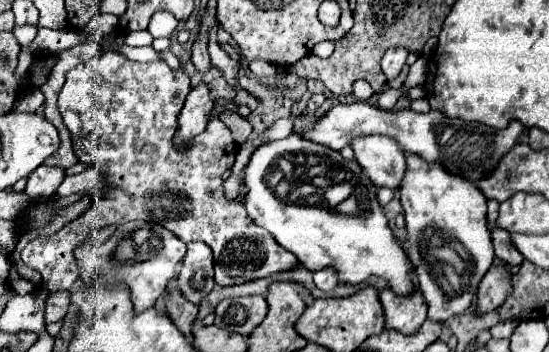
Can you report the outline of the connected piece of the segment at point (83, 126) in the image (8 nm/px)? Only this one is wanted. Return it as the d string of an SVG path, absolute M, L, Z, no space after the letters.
M104 49L98 57L80 63L66 75L66 81L58 97L58 108L64 117L66 127L70 129L74 151L80 161L86 161L94 169L104 173L112 189L104 197L96 199L96 203L86 213L82 213L82 217L74 219L58 233L50 237L36 237L24 247L22 261L28 267L42 273L44 289L72 289L74 281L80 275L78 263L74 259L74 249L92 231L112 223L120 225L134 219L162 225L184 243L204 241L214 251L214 277L218 285L238 285L298 265L298 259L290 255L290 251L282 249L282 245L278 245L278 241L274 241L270 233L266 233L250 217L246 217L246 209L242 209L240 199L228 201L224 197L222 175L226 169L234 165L238 145L232 139L230 129L218 117L209 121L204 133L192 141L192 147L186 153L180 153L172 147L176 115L180 113L190 89L190 77L184 71L172 71L164 61L132 61L126 55L112 49Z

